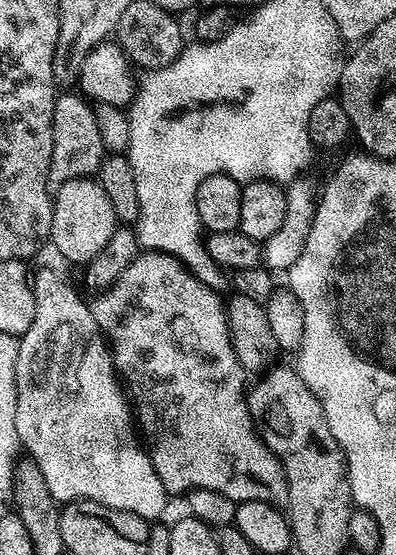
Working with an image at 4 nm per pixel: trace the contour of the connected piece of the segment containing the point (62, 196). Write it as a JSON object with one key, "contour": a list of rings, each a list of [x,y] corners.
{"contour":[[[96,178],[72,179],[56,188],[53,195],[53,220],[51,221],[51,247],[69,263],[87,265],[107,245],[119,221],[107,193],[97,184]]]}

